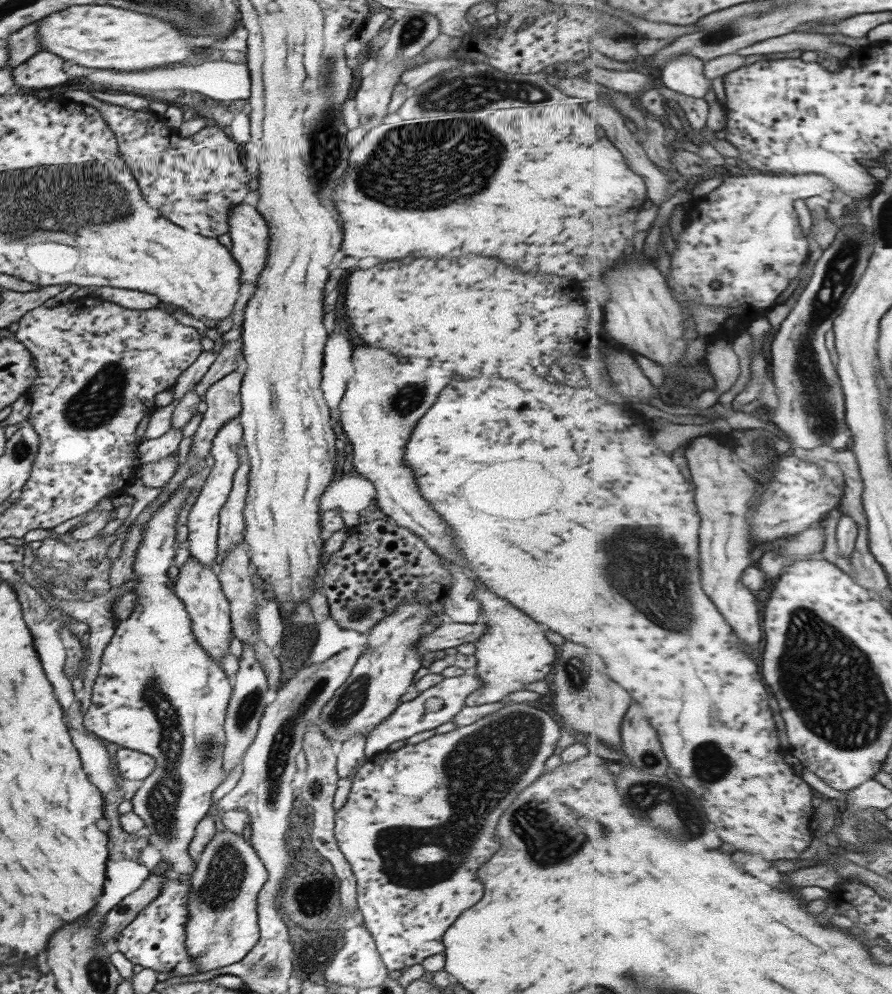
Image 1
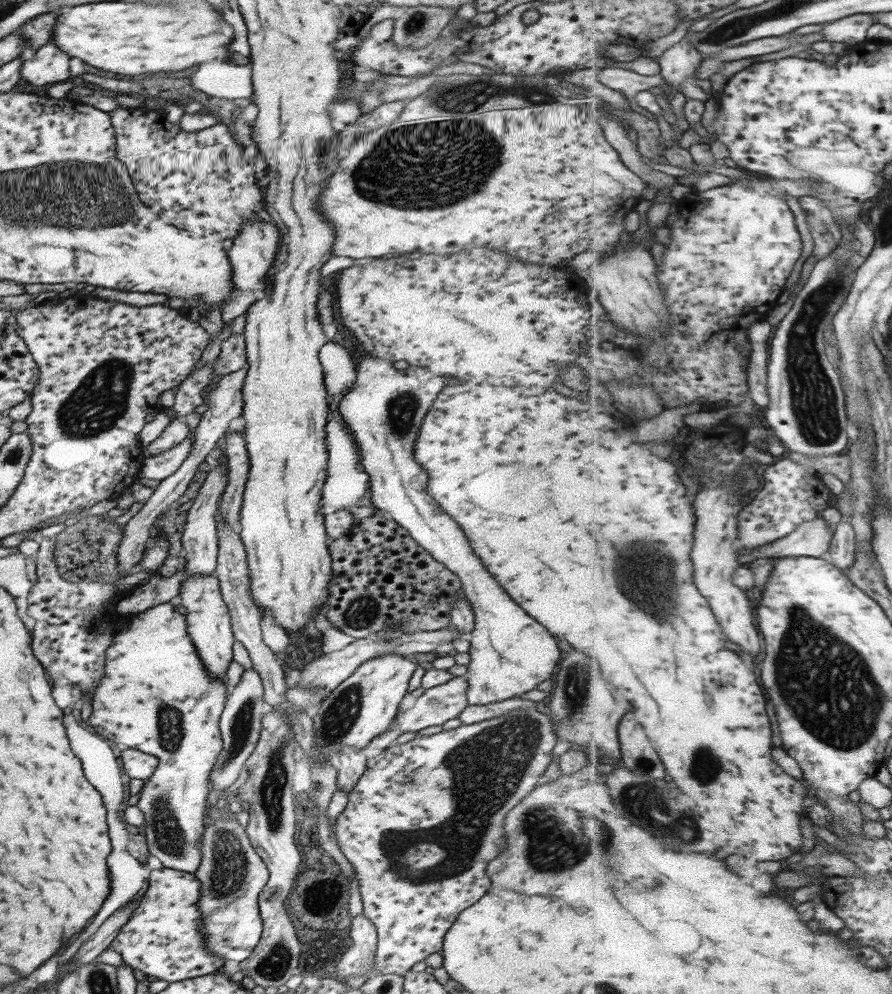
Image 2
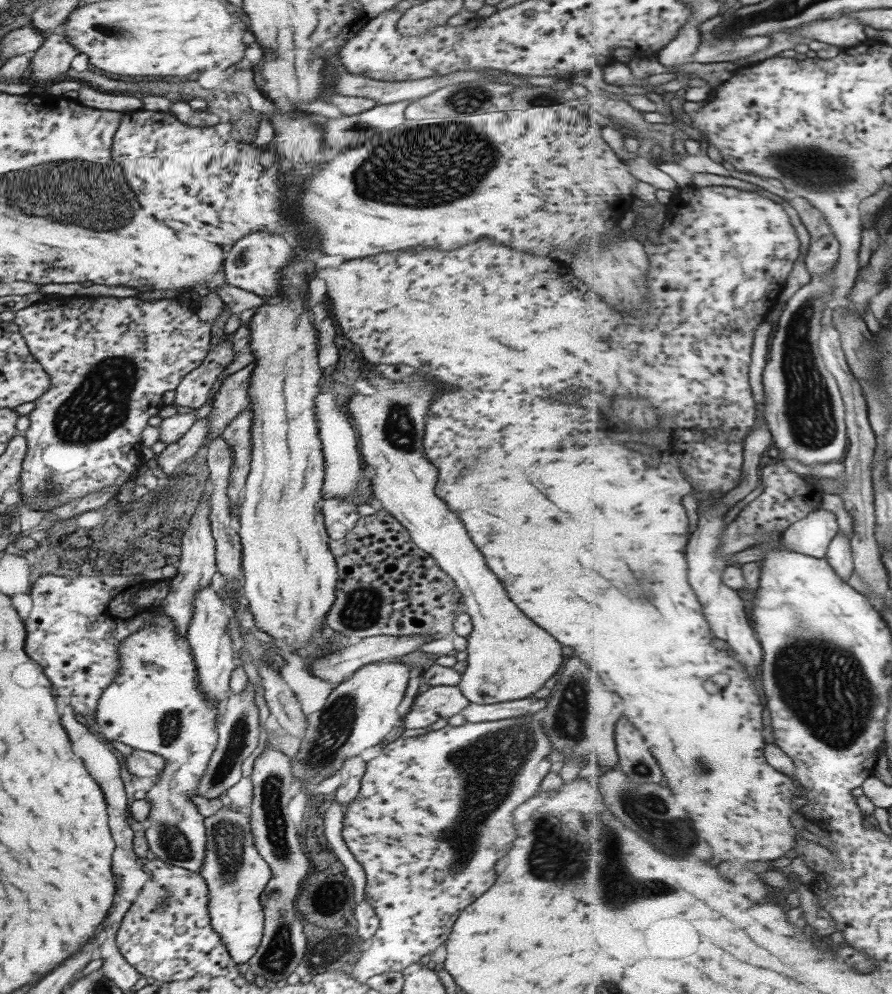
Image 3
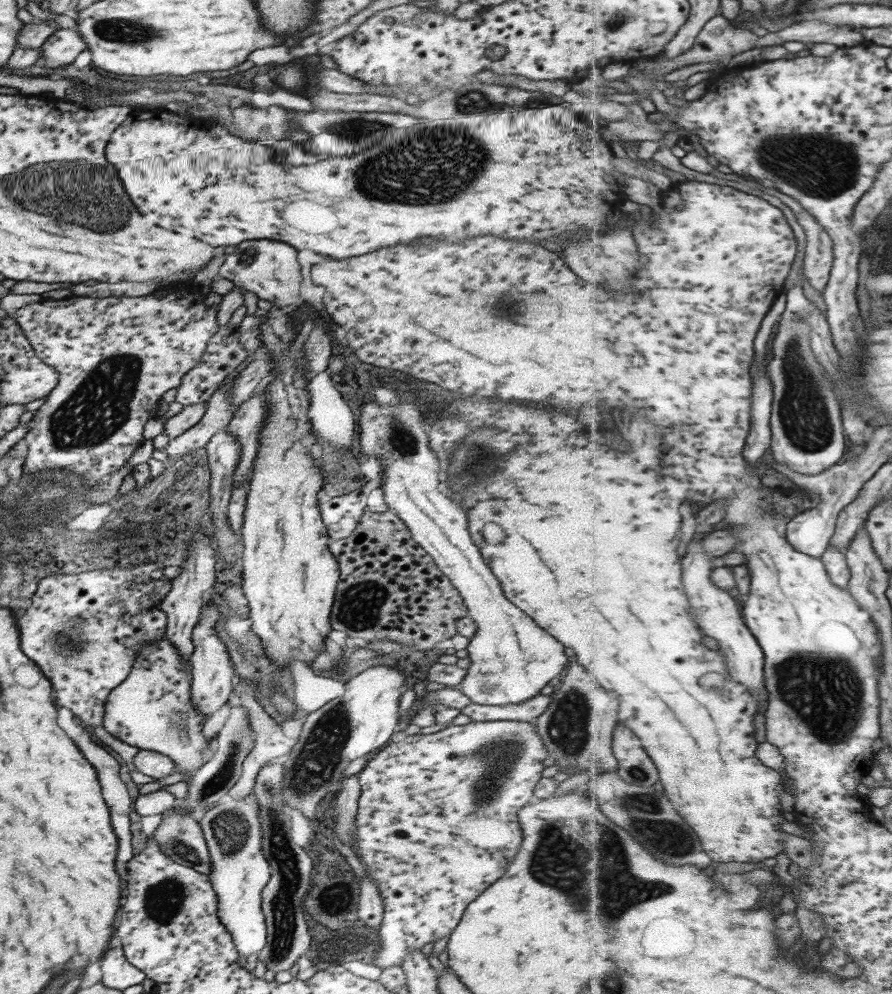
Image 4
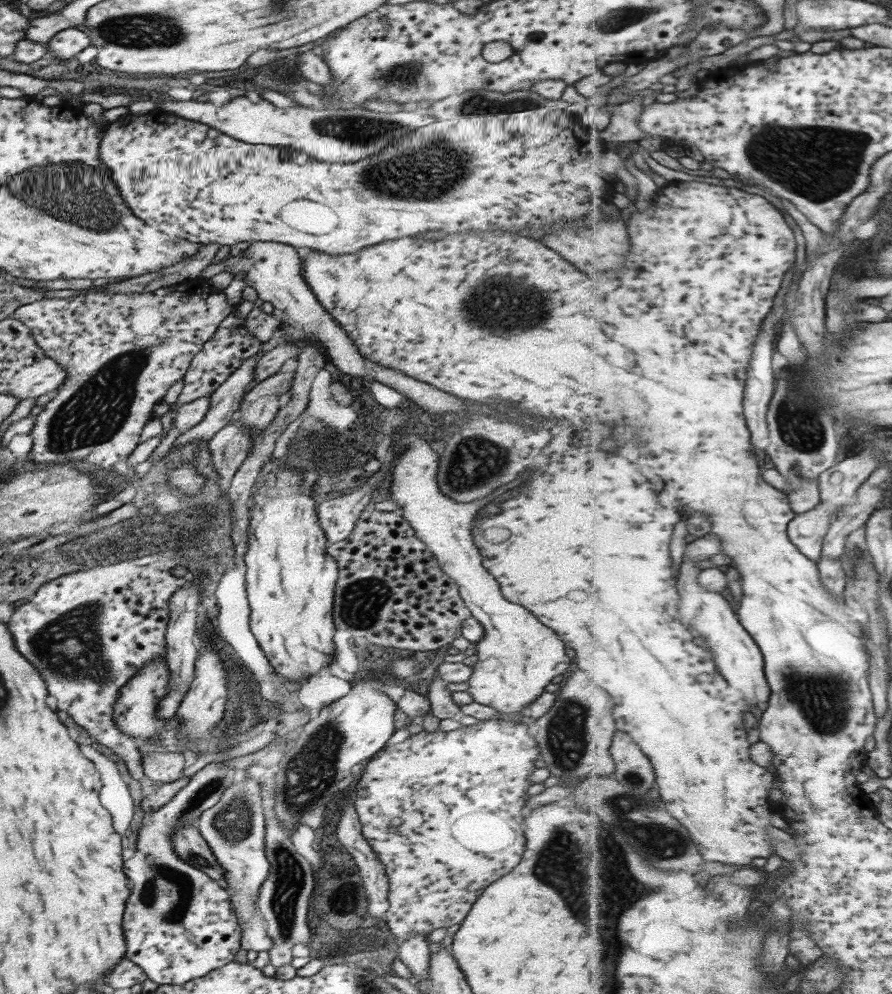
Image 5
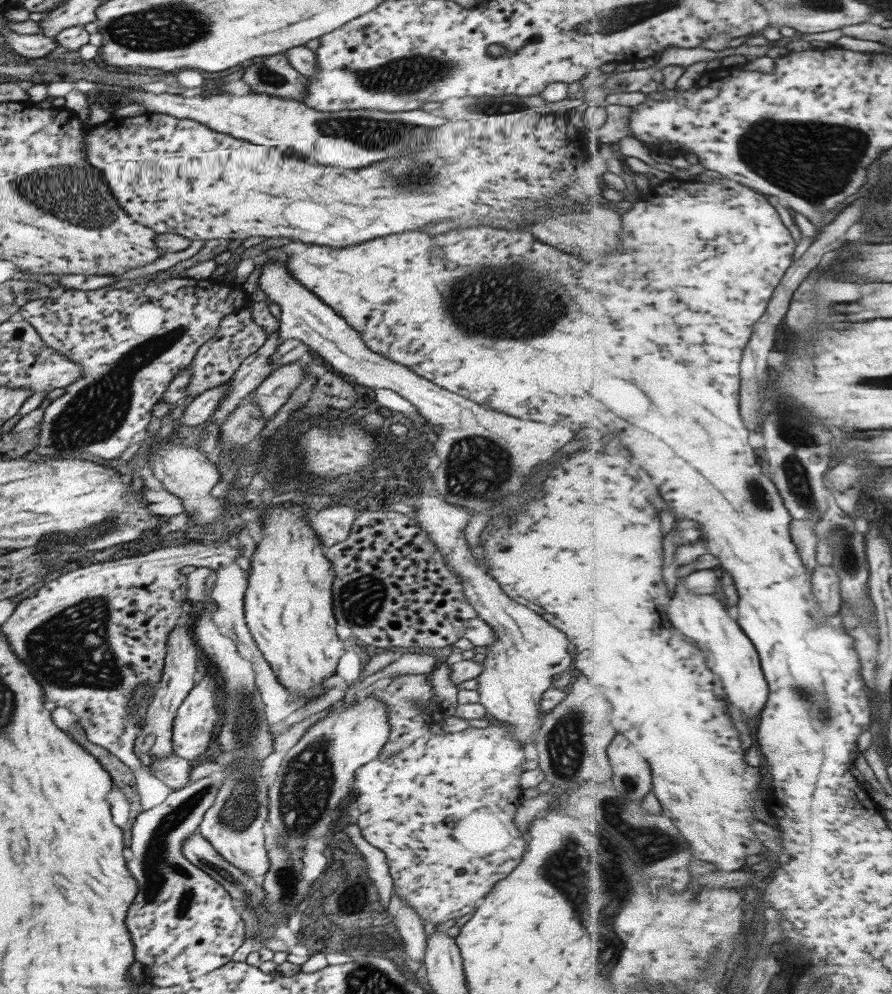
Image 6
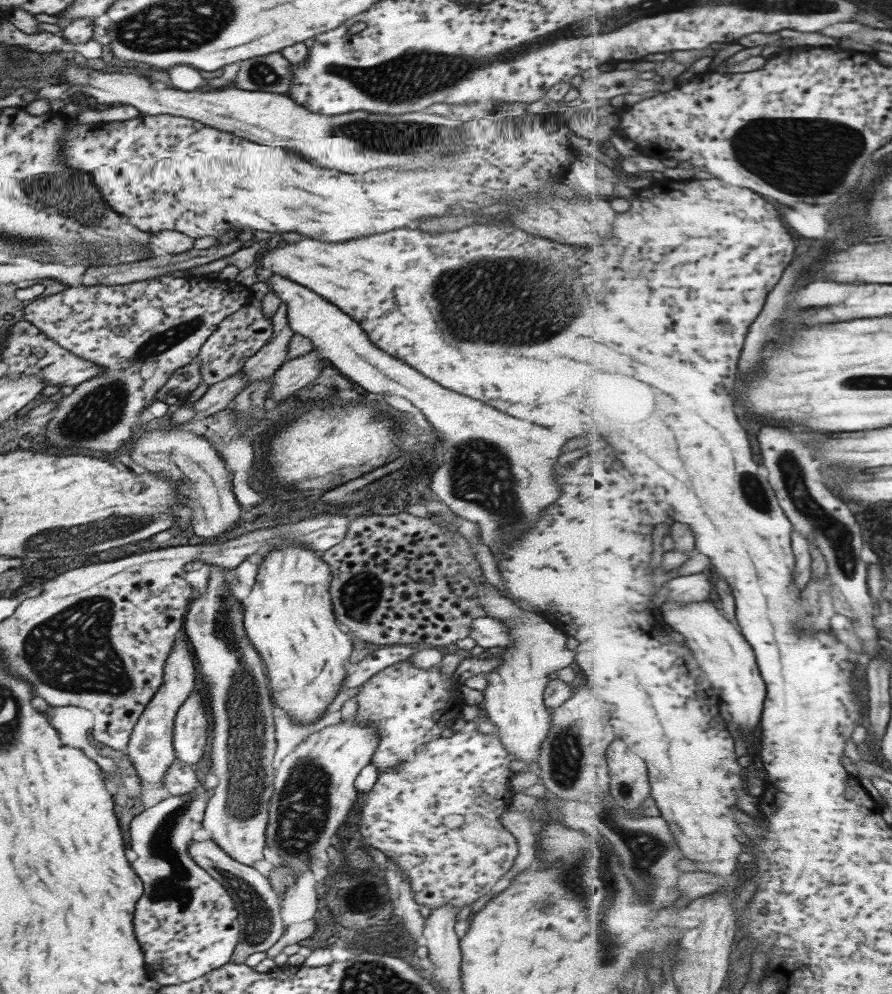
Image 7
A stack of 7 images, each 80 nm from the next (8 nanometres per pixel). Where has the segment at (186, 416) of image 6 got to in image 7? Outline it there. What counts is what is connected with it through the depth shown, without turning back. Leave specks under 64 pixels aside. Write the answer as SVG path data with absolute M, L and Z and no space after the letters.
M241 370L228 376L225 380L209 385L206 391L202 393L202 396L192 403L192 409L195 413L194 418L203 418L216 414L232 405L234 396L247 384L249 382Z

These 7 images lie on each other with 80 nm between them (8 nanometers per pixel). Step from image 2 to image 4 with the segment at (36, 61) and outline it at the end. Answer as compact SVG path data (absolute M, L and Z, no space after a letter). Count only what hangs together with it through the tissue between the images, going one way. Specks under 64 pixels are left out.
M57 28L51 36L39 47L40 57L43 58L45 68L59 68L75 60L77 54L85 50L74 29Z

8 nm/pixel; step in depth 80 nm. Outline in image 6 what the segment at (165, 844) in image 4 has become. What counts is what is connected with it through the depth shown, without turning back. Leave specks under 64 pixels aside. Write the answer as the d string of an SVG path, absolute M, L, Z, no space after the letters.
M197 832L183 840L180 851L185 860L188 860L193 866L196 866L199 870L208 874L215 882L218 882L235 903L235 909L244 922L244 939L241 946L233 953L231 961L245 963L245 957L249 952L258 952L264 946L266 940L273 937L276 920L278 919L276 914L266 914L265 909L263 909L265 893L260 886L260 879L247 876L242 870L223 860Z

